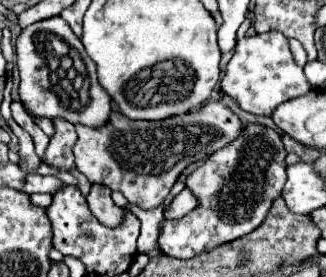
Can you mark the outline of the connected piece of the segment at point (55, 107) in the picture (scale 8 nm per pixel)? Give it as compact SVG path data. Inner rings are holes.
M52 16L24 28L16 38L16 56L20 72L20 98L32 116L62 116L72 124L88 126L100 126L108 120L112 100L98 82L96 64L88 58L80 38L68 28L66 20Z

